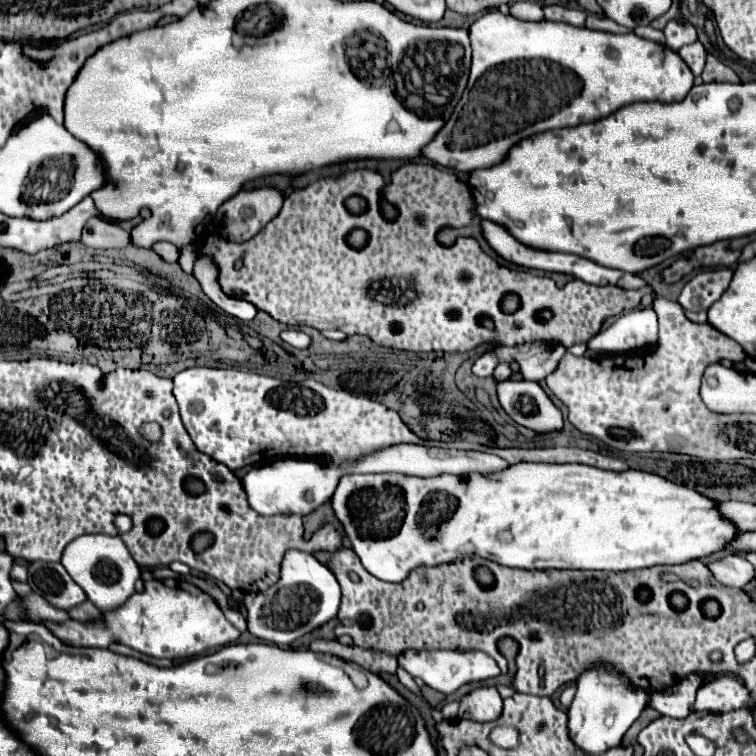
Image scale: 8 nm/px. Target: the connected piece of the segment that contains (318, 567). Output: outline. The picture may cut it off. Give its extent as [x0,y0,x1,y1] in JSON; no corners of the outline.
[244,549,340,647]

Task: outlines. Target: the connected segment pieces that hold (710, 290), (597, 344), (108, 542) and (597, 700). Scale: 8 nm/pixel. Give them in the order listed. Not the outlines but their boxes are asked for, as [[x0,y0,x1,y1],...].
[[680,269,732,311],[588,309,658,353],[62,535,140,609],[568,661,650,755]]

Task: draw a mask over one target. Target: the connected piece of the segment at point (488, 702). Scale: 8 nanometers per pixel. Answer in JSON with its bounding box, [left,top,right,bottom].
[458,687,502,721]

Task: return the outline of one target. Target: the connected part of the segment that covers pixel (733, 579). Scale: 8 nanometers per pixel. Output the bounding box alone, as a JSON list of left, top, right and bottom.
[706,555,754,587]

